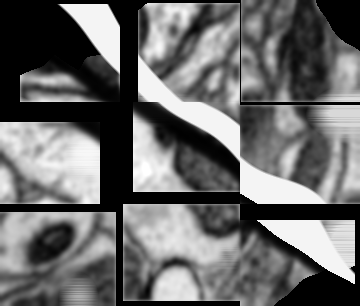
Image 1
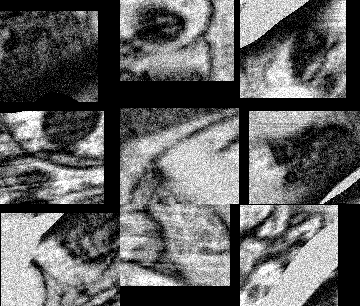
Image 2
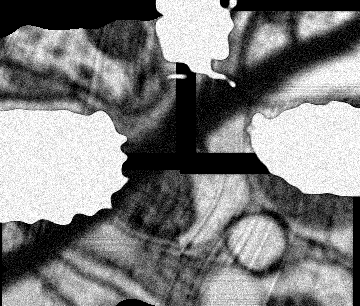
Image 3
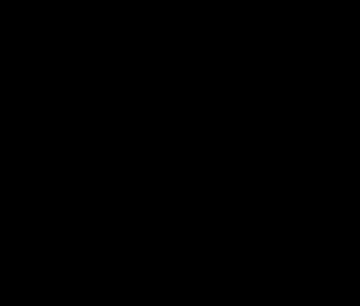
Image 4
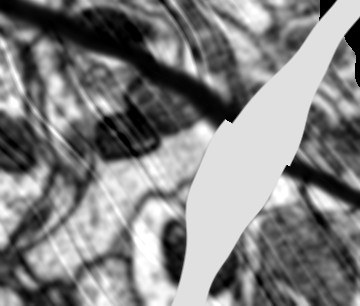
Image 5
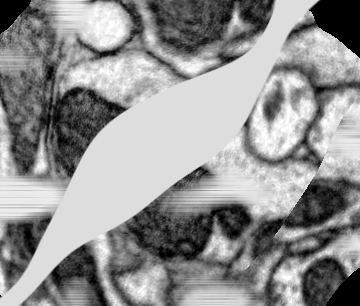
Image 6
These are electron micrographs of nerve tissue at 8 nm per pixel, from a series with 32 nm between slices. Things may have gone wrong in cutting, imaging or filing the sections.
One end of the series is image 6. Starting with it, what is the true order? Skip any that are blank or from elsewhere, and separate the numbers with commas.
6, 3, 1, 2, 5

